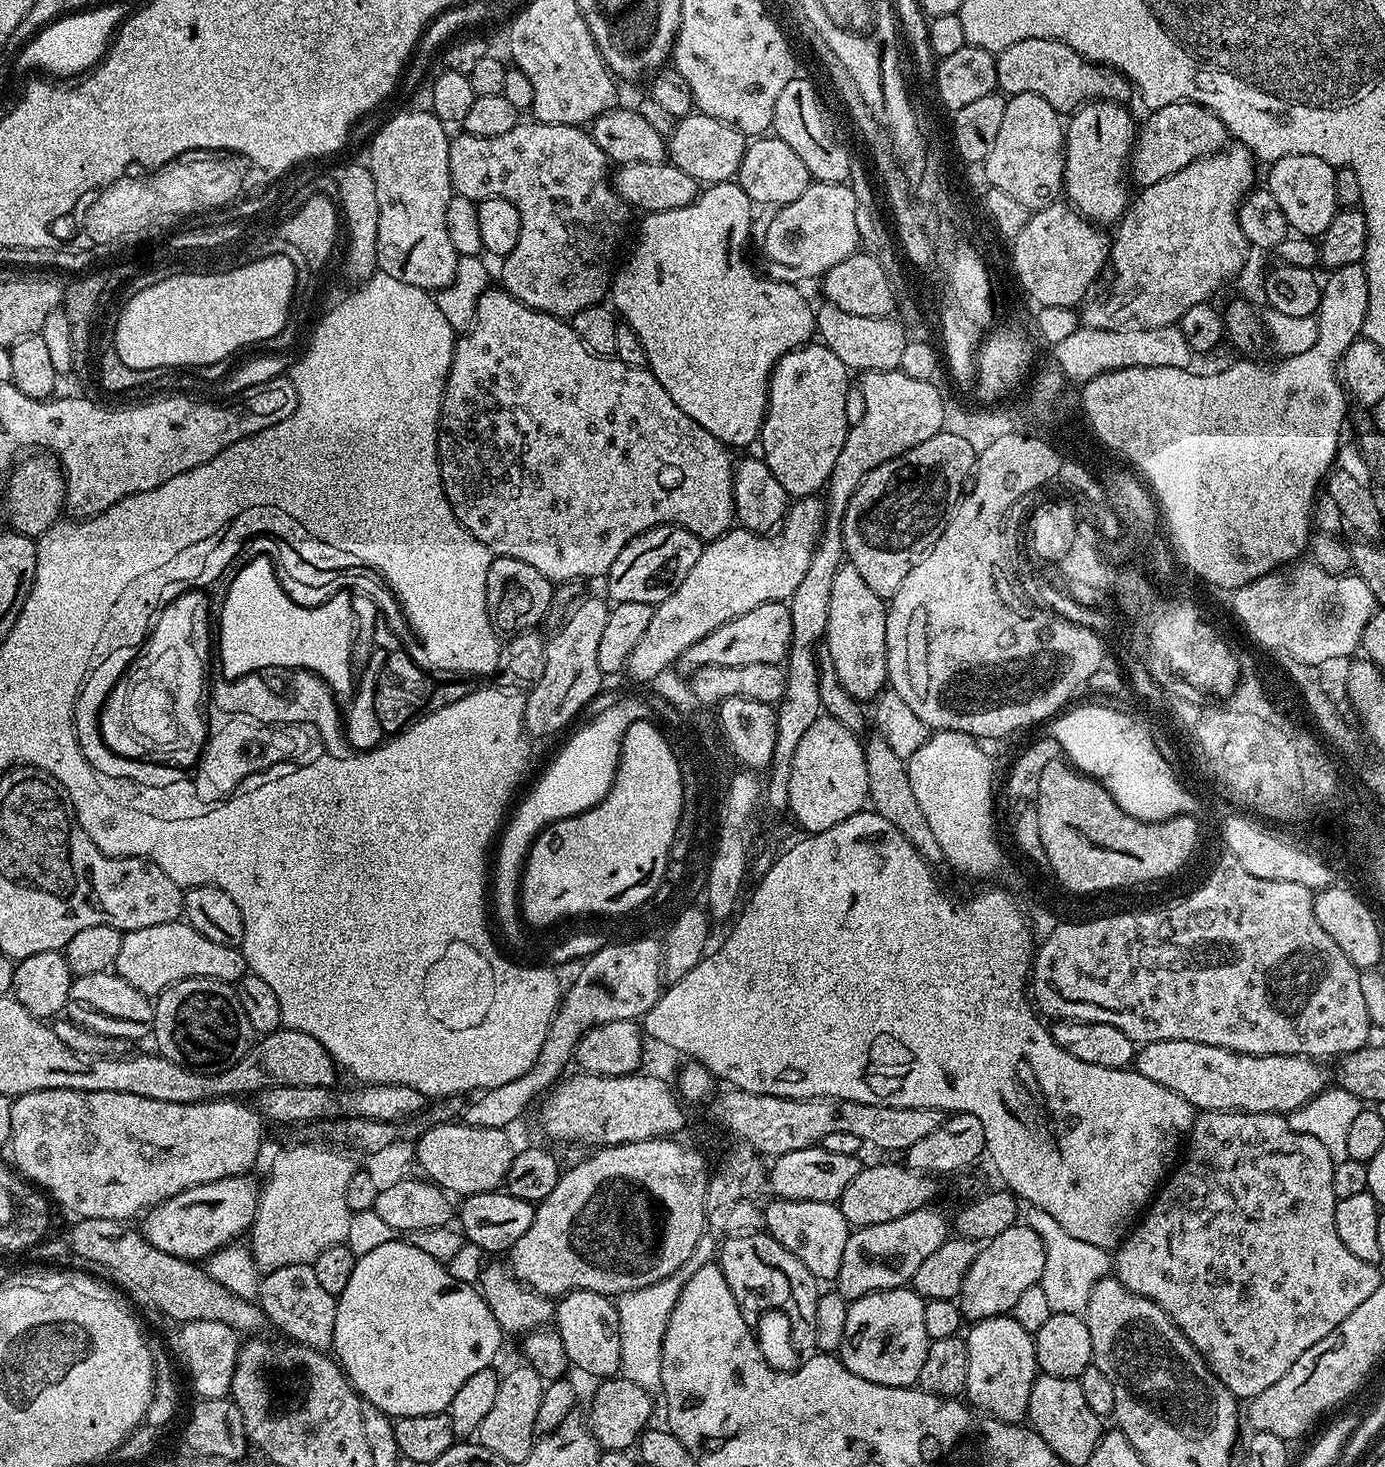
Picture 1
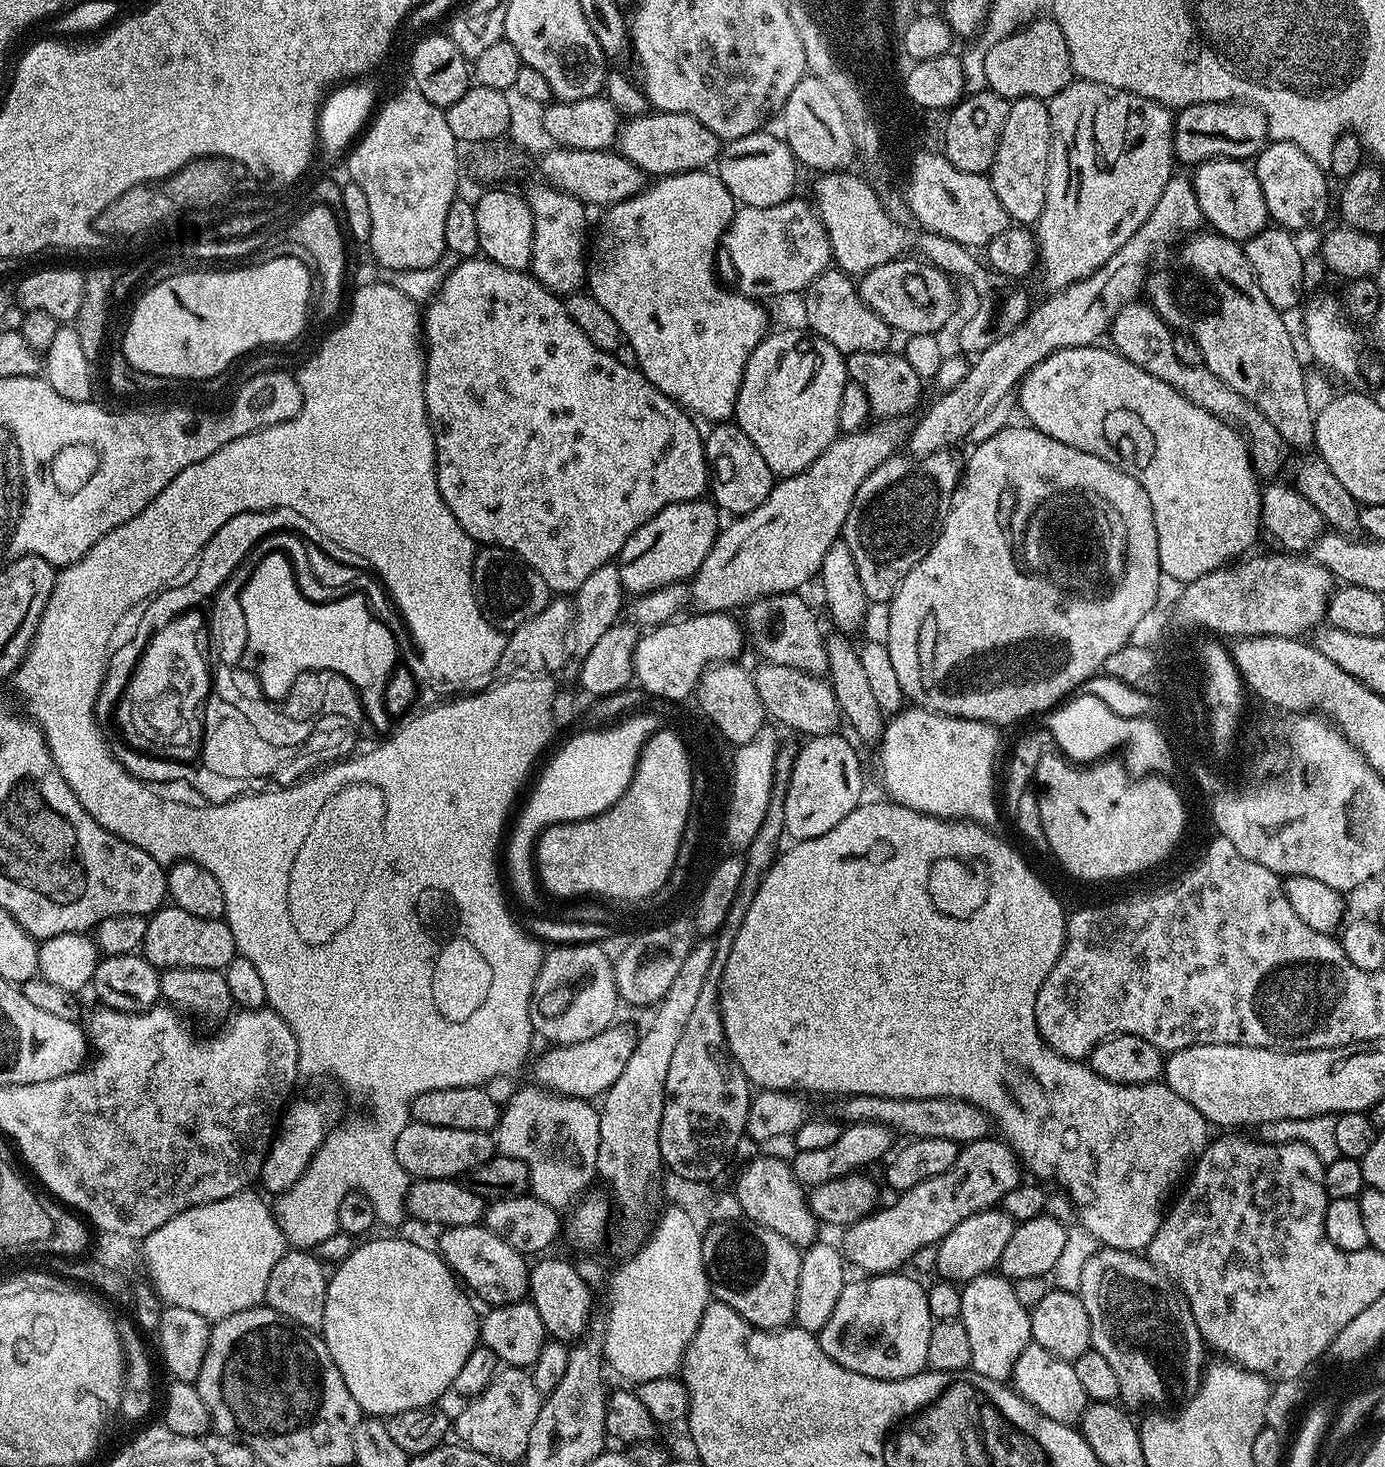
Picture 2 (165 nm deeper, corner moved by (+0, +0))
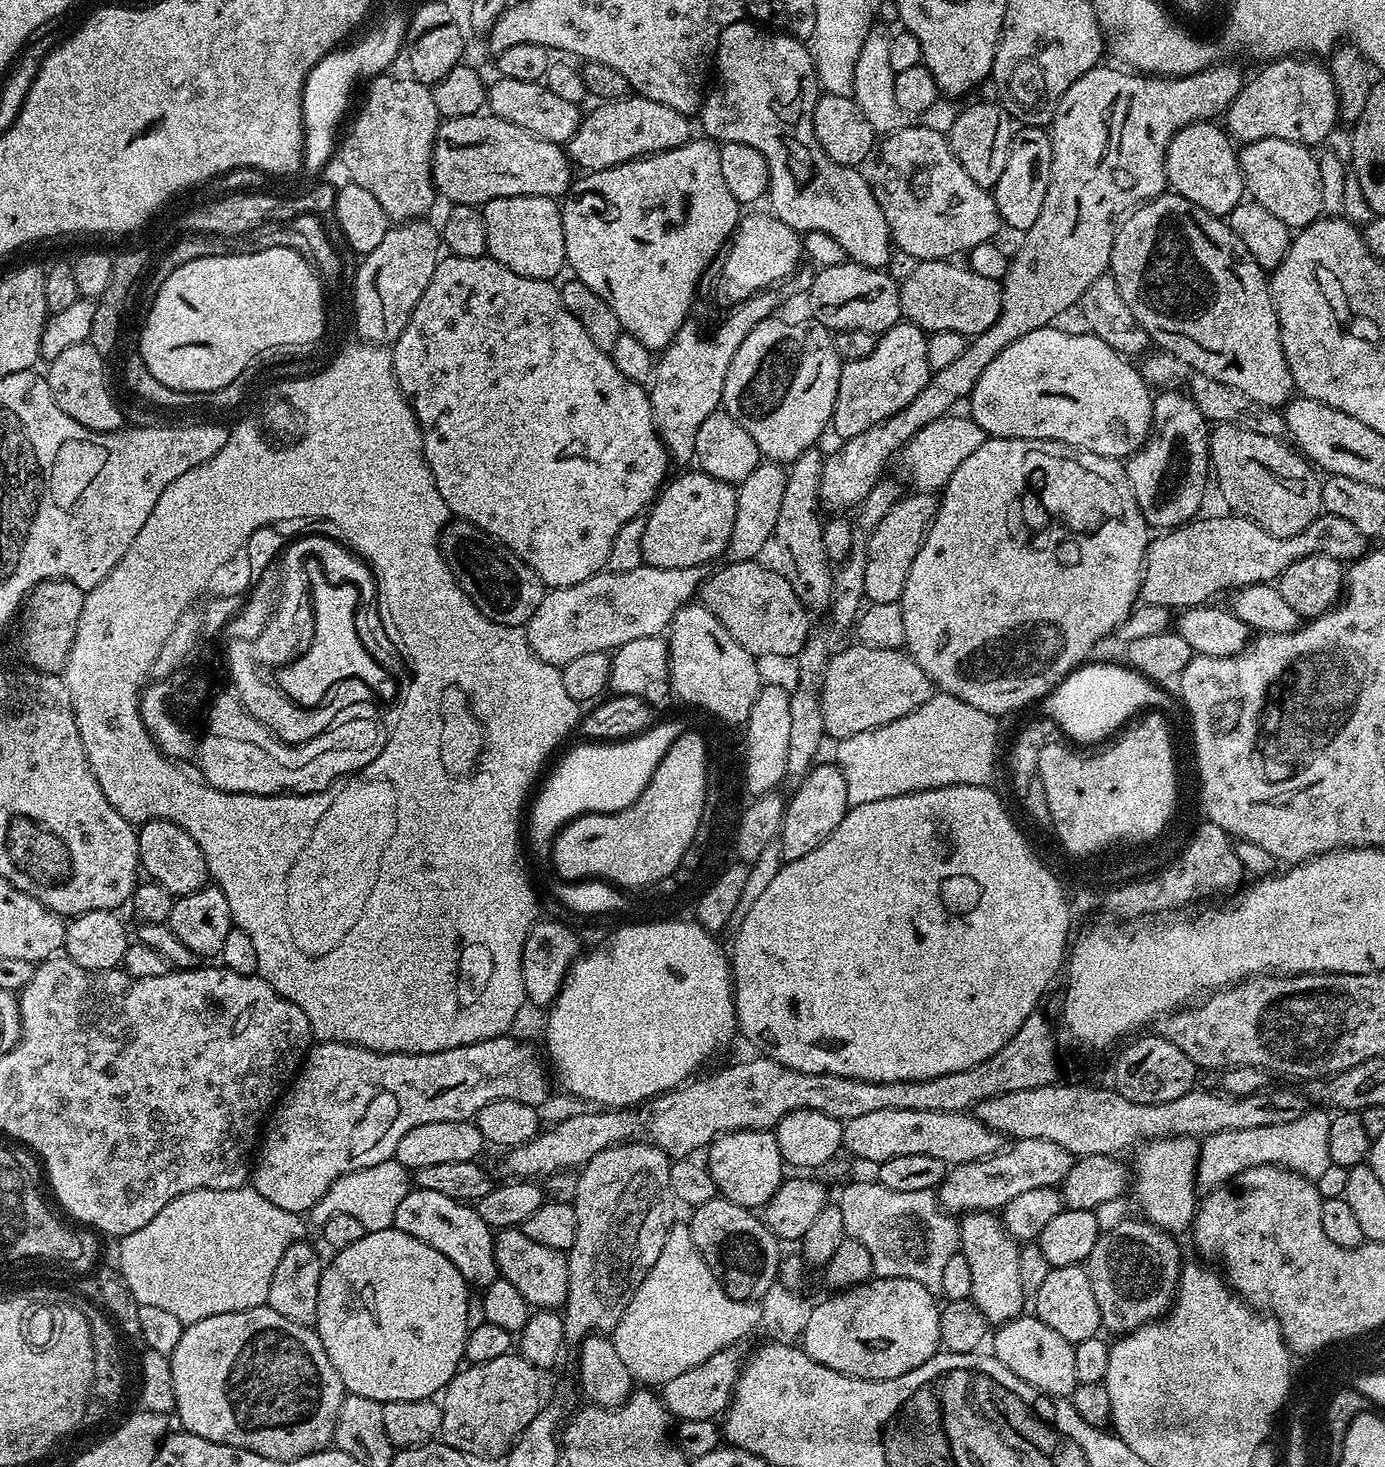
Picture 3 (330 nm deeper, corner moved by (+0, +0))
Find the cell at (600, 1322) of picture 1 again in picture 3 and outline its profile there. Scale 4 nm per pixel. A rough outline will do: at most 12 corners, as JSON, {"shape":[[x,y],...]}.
{"shape":[[495,1233],[499,1275],[533,1309],[563,1309],[568,1257]]}

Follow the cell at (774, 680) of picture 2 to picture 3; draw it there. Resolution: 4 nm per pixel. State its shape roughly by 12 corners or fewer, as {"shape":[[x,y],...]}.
{"shape":[[859,642],[828,659],[836,742],[918,710],[932,681],[907,651]]}

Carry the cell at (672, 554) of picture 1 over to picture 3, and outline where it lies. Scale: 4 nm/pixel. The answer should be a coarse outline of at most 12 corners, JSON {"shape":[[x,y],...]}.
{"shape":[[699,470],[669,479],[646,512],[655,568],[725,555],[736,488]]}

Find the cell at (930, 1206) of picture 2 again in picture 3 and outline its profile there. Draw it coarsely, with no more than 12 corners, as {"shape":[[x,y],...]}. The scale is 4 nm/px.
{"shape":[[1026,1138],[955,1165],[938,1189],[949,1214],[1003,1210],[1063,1184],[1074,1157]]}

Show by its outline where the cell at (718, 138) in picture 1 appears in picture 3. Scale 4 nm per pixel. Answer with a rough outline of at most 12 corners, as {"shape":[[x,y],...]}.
{"shape":[[633,94],[605,100],[566,145],[585,173],[674,150],[685,113]]}

